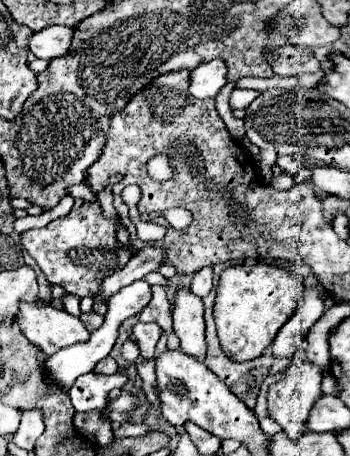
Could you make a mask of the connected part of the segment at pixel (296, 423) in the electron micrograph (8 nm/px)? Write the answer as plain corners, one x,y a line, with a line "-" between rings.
304,347
296,353
292,365
286,369
286,379
278,381
274,385
270,385
268,389
268,415
282,427
282,431
286,431
292,439
300,439
300,435
306,431
306,423
308,423
308,413
310,407
316,403
316,399
322,395
320,389
320,381
322,381
322,371
316,365
310,365
306,361
306,353

